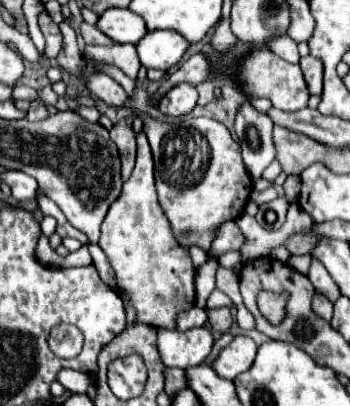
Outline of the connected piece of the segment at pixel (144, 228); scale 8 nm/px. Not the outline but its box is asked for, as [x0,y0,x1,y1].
[98,132,194,330]

